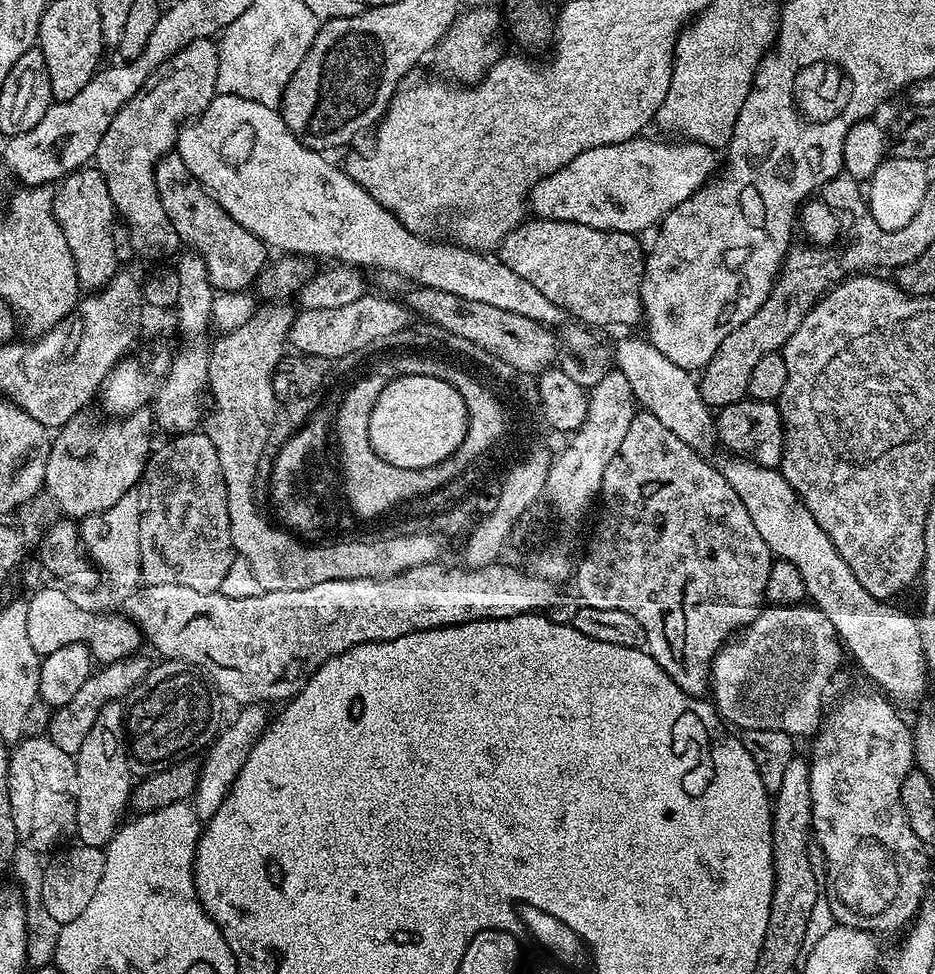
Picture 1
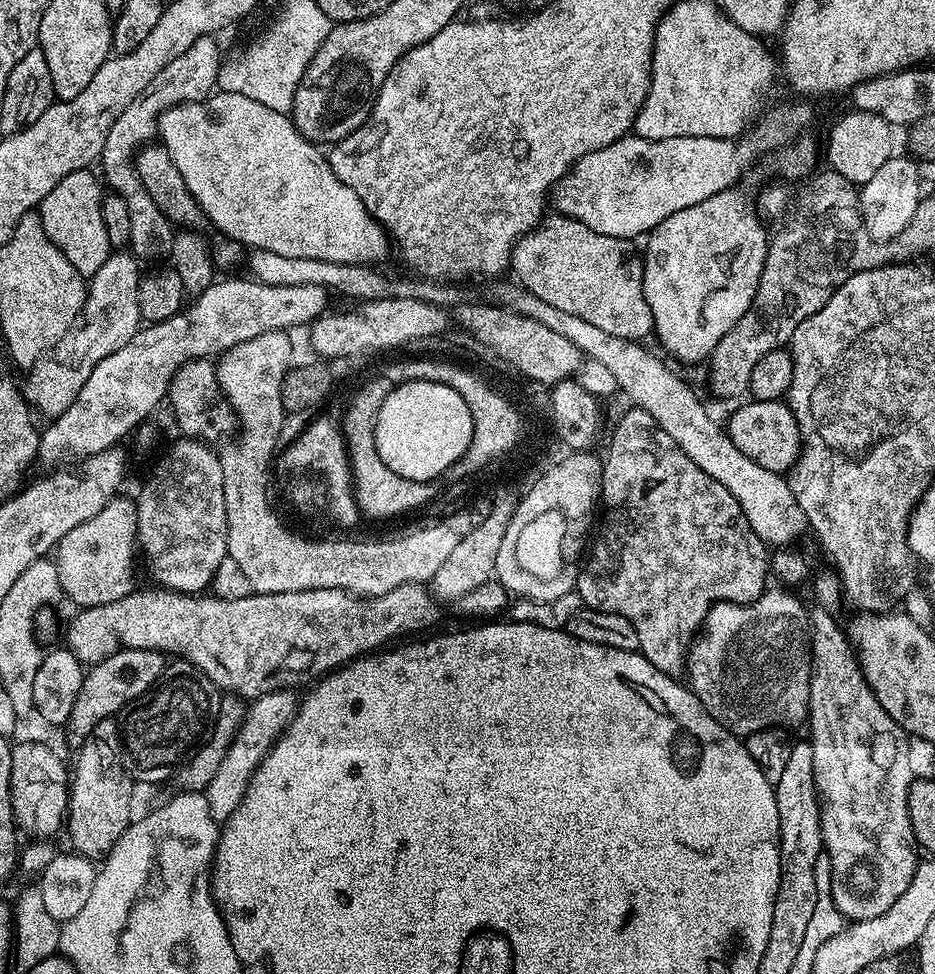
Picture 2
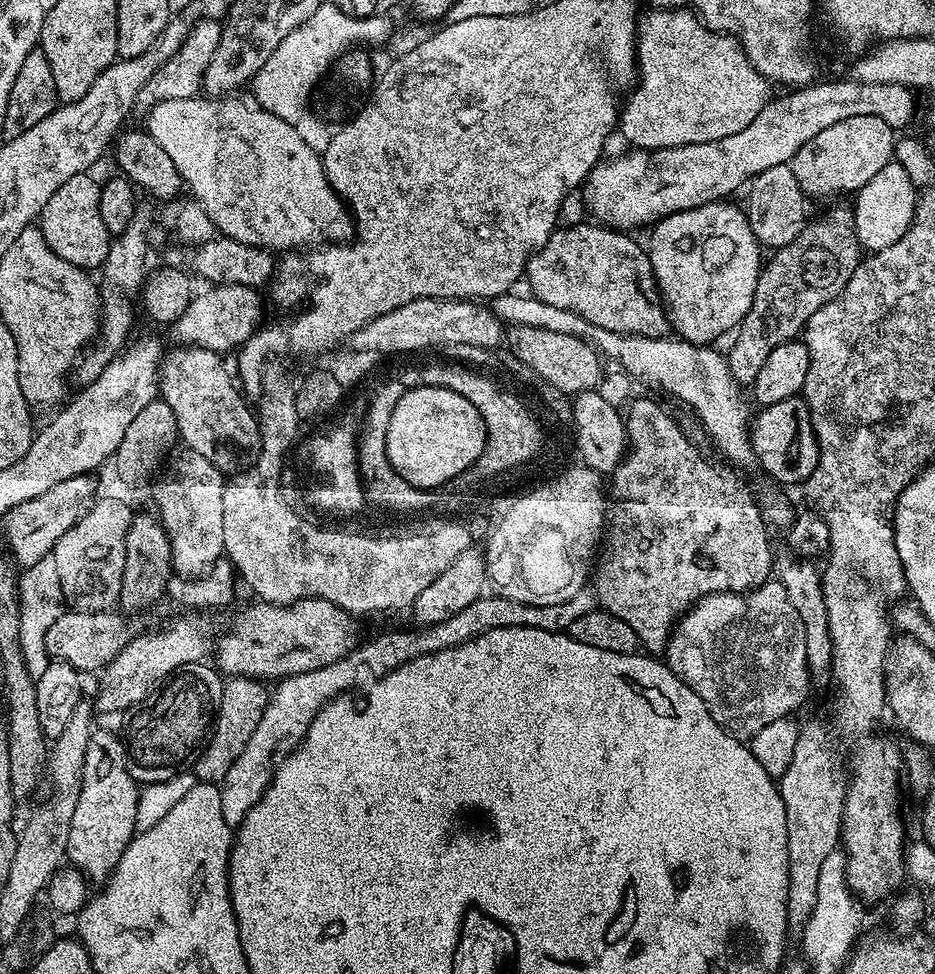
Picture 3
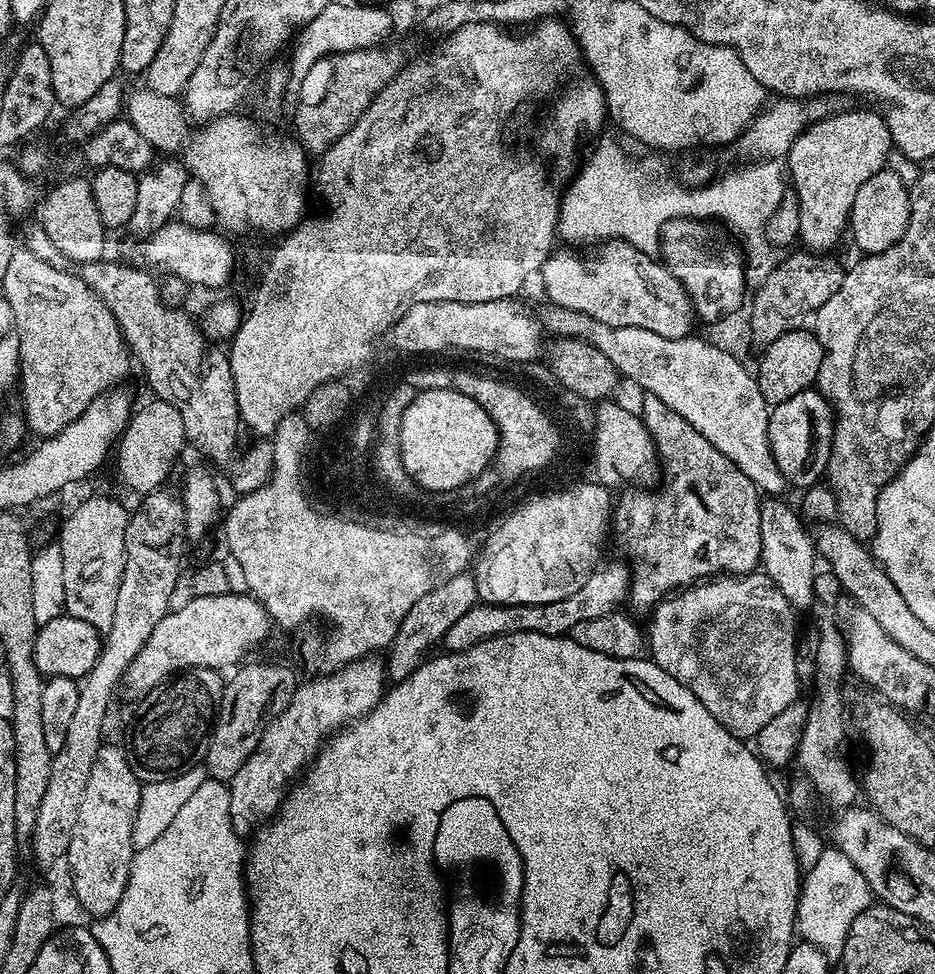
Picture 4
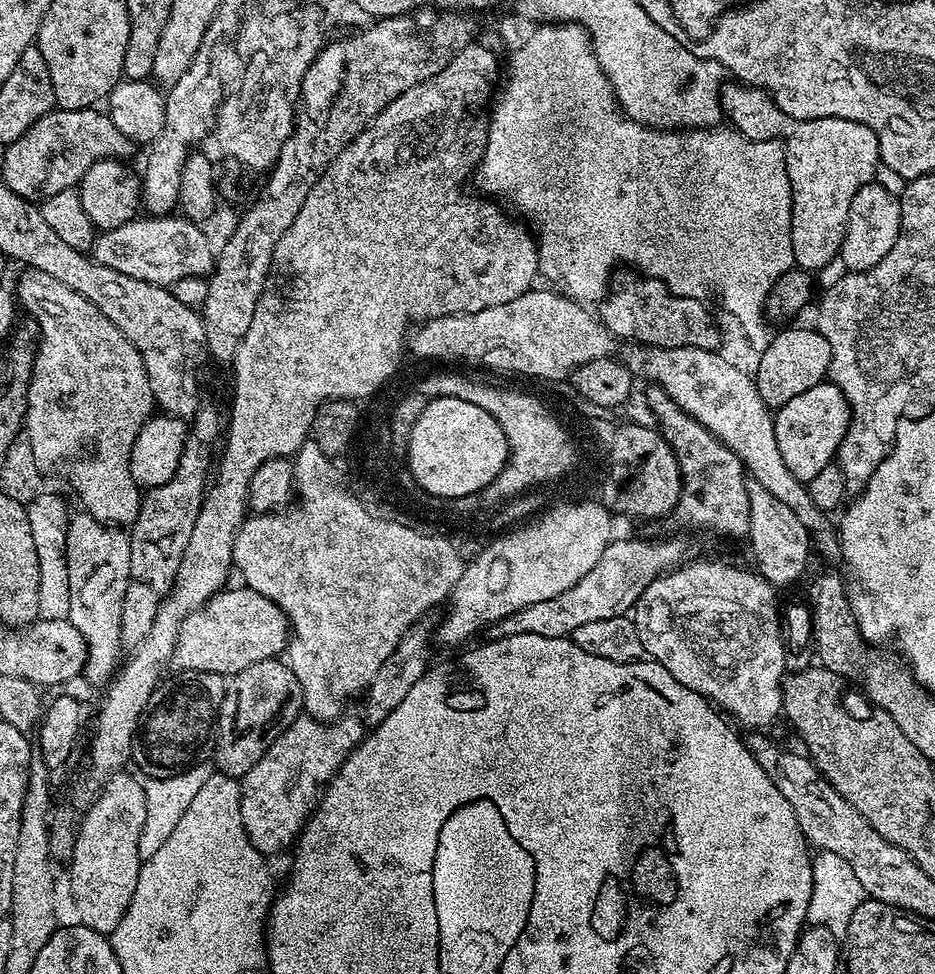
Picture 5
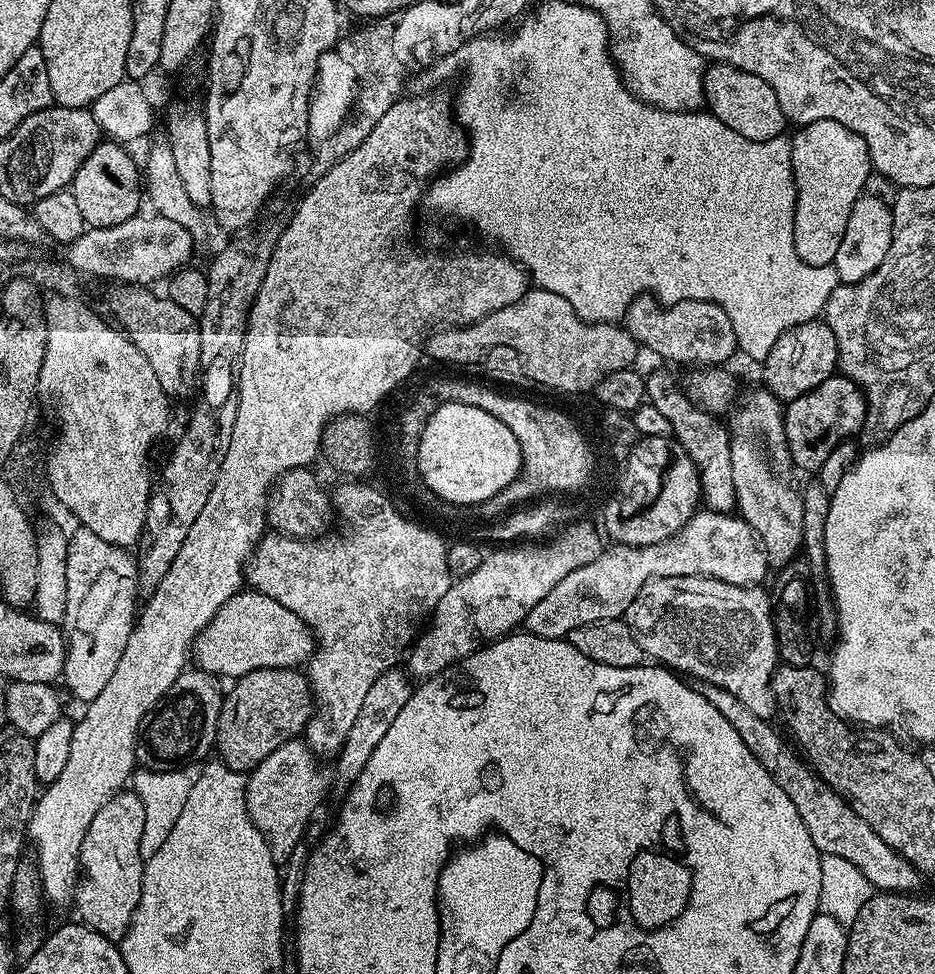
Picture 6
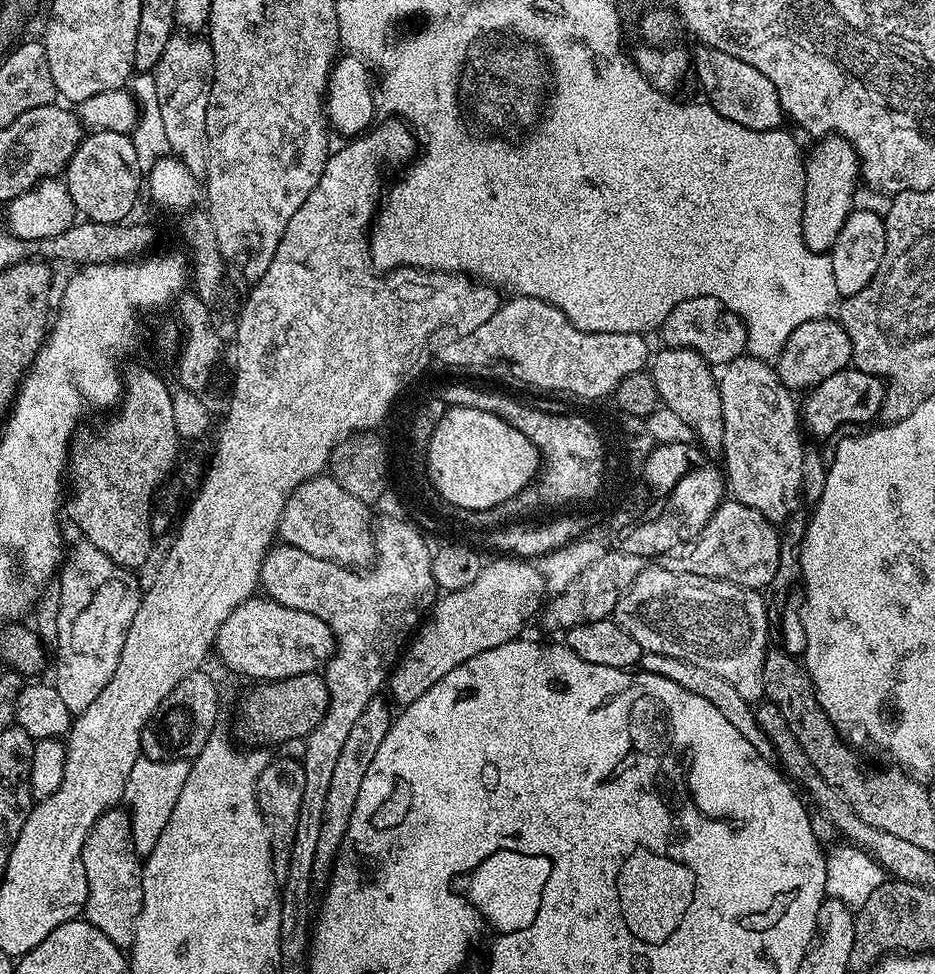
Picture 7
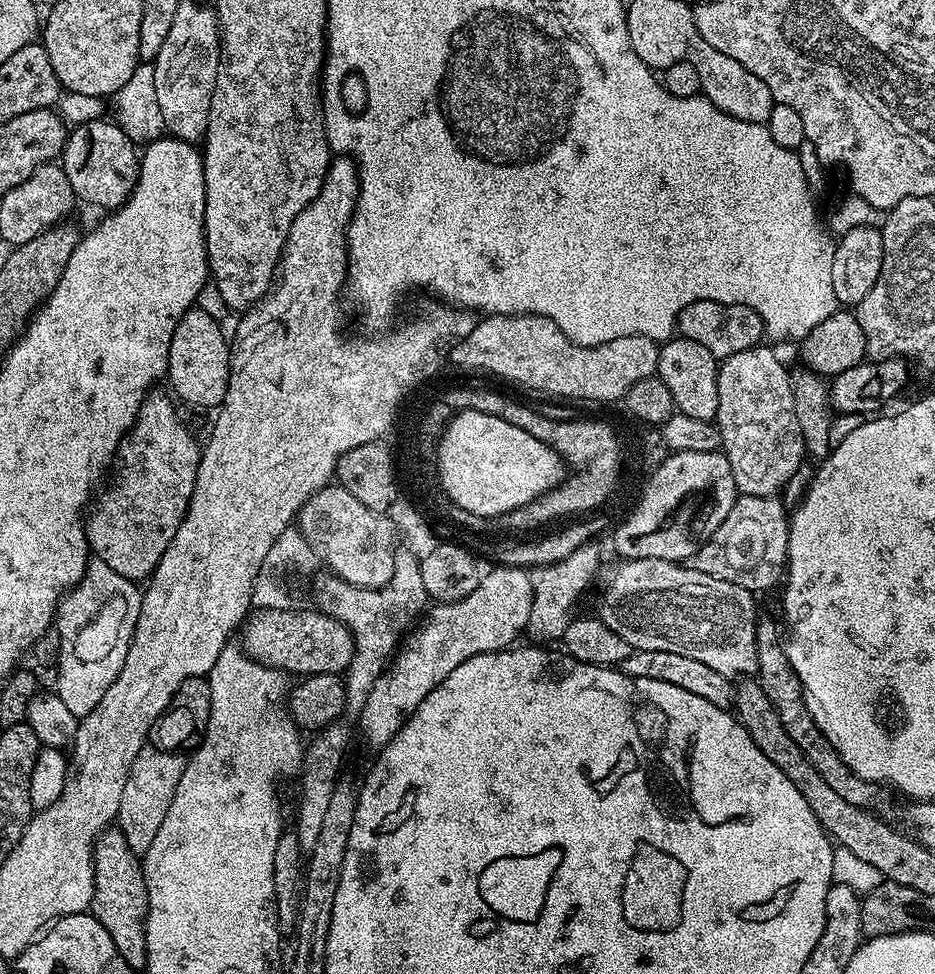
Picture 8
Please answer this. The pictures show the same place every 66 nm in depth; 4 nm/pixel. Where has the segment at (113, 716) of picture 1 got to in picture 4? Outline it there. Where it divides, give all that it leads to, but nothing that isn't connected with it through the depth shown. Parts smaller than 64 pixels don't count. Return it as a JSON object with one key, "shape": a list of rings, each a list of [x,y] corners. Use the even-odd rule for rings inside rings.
{"shape":[[[108,742],[101,743],[90,770],[90,782],[86,782],[86,794],[82,794],[78,822],[74,822],[74,834],[66,853],[68,868],[72,871],[72,892],[92,918],[110,915],[130,886],[134,855],[132,835],[142,781],[134,774],[133,761],[121,748]]]}

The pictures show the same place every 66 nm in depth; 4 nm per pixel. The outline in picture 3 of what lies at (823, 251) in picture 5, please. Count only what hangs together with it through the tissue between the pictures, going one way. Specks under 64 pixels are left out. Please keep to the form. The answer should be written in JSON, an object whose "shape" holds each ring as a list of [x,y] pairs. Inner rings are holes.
{"shape":[[[846,118],[804,143],[793,158],[791,167],[807,197],[826,198],[844,192],[854,194],[883,166],[893,161],[895,141],[895,129],[882,118]]]}

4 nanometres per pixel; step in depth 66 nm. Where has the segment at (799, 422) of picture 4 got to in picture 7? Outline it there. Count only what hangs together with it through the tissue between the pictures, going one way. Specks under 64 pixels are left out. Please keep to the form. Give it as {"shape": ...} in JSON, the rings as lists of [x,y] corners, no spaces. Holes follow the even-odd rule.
{"shape":[[[855,366],[838,370],[838,374],[830,374],[826,382],[816,385],[805,395],[808,397],[802,400],[802,424],[807,435],[817,436],[820,442],[824,442],[835,437],[835,432],[843,424],[871,425],[875,421],[872,419],[881,415],[885,387],[885,381],[881,377],[866,374]]]}

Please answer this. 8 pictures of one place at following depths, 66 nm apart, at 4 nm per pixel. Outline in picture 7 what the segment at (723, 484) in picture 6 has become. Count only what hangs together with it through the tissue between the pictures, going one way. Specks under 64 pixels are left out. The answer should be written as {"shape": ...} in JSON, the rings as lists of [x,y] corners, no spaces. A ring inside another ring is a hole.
{"shape":[[[664,346],[661,349],[650,360],[650,375],[654,378],[654,386],[658,386],[661,405],[674,410],[674,414],[678,414],[678,418],[682,418],[682,422],[690,426],[699,447],[705,453],[719,453],[724,447],[724,423],[720,385],[713,365],[692,348]]]}

